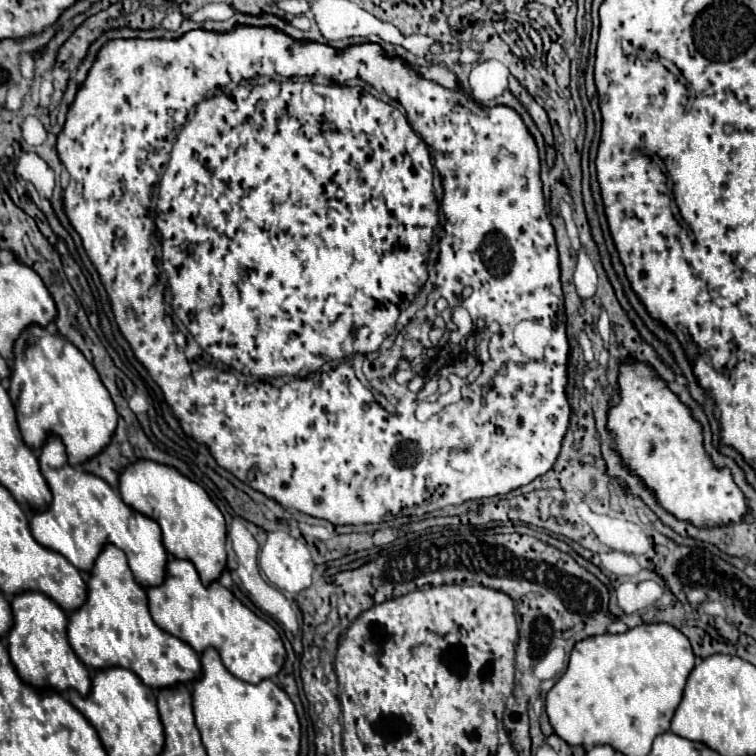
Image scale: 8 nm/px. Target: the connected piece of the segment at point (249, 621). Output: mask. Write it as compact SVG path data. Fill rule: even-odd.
M172 557L166 563L166 577L162 585L148 587L146 595L152 619L158 627L188 643L196 653L202 653L206 647L214 647L220 653L224 667L238 679L246 683L260 683L282 669L286 651L278 631L264 619L256 617L218 581L202 585L188 559Z

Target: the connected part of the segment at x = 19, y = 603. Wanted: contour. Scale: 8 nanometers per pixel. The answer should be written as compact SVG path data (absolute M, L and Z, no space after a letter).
M24 591L14 595L10 607L14 623L6 635L6 643L18 675L38 689L52 689L52 691L76 689L80 695L88 695L90 671L74 655L68 643L66 611L60 609L56 601L52 601L48 595L40 591Z

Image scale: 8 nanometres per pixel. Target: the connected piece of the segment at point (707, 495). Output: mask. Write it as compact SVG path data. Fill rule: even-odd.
M626 359L620 367L618 383L620 383L620 401L608 411L608 429L616 437L616 449L620 451L624 463L634 473L638 473L648 487L654 489L658 503L674 517L686 519L698 527L712 527L730 521L740 521L740 517L746 513L744 495L734 485L728 469L720 471L714 469L714 465L710 463L710 457L706 455L702 445L702 429L692 419L690 409L684 403L680 403L678 397L672 395L666 383L658 379L654 369L648 367L646 363Z

